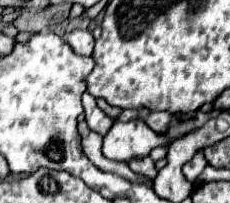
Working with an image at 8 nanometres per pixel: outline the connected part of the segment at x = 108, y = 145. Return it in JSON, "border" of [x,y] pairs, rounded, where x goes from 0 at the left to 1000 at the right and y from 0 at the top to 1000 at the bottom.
{"border":[[[626,591],[496,601],[487,640],[452,670],[452,768],[478,788],[565,798],[574,778],[643,768],[661,729],[713,719],[730,680],[678,660]]]}

